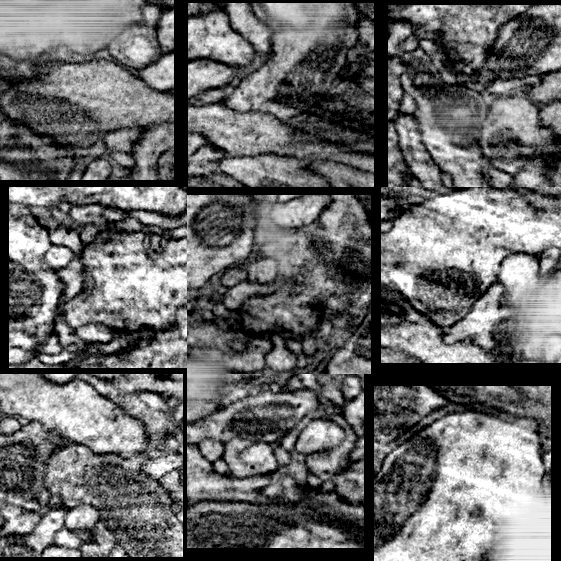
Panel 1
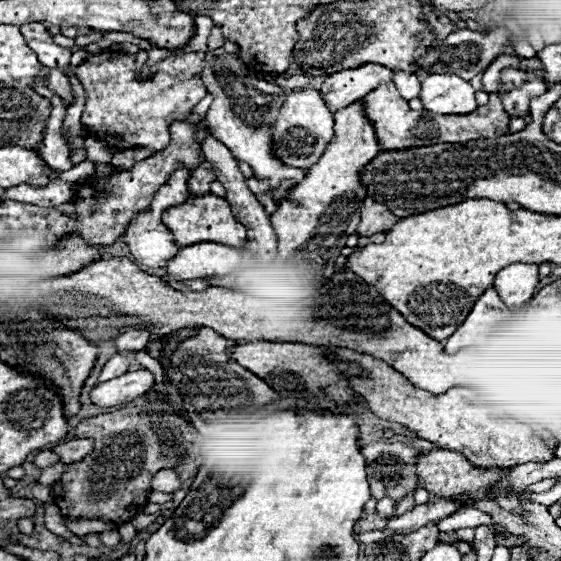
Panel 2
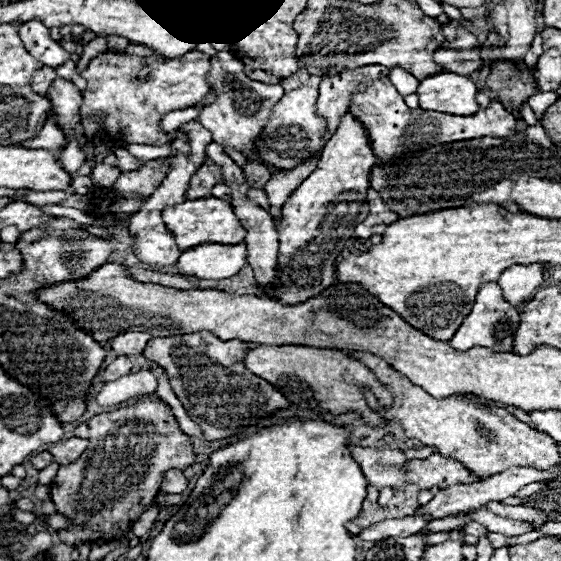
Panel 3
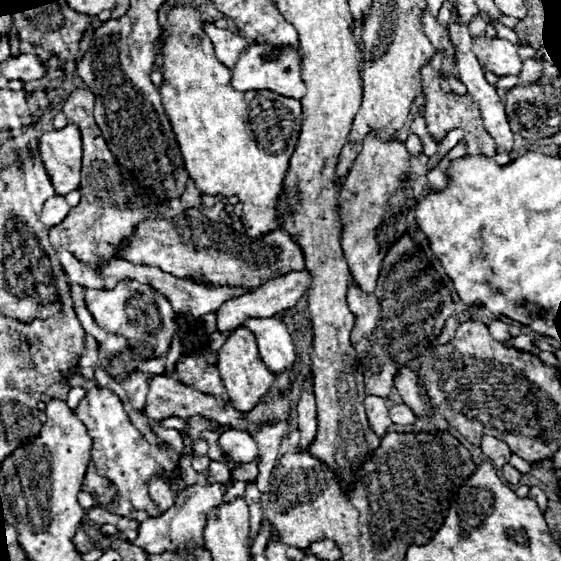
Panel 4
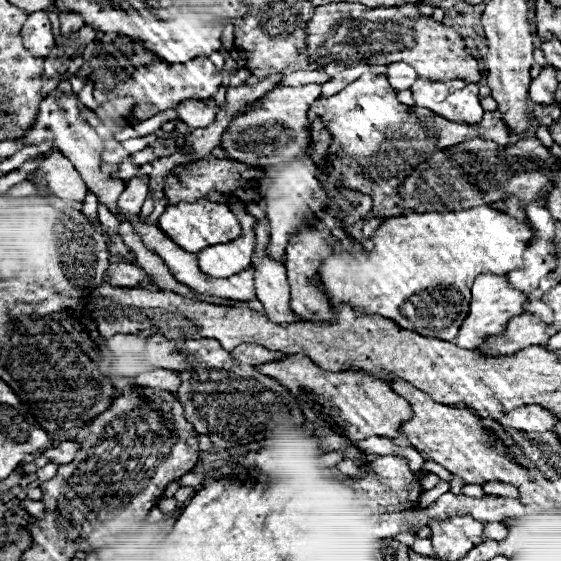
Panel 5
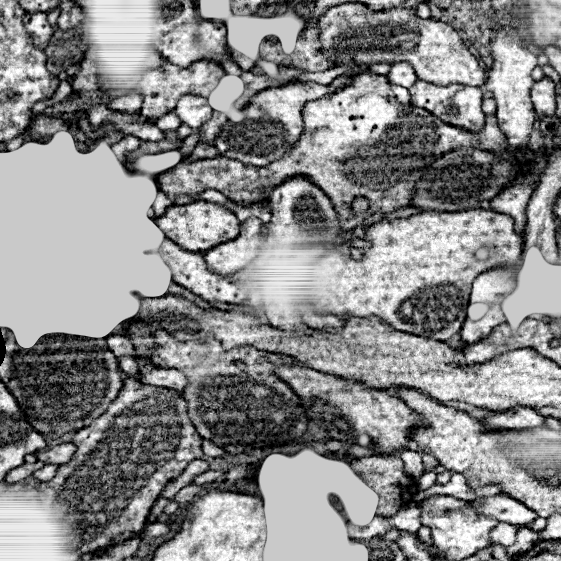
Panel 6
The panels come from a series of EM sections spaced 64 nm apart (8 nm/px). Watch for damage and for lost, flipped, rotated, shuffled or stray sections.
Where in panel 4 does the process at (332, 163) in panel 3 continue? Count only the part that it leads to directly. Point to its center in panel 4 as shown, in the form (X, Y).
(193, 246)

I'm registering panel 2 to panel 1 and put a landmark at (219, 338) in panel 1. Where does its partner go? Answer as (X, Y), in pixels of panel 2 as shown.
(36, 517)

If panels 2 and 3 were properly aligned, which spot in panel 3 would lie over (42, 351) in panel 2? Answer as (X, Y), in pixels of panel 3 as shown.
(42, 351)

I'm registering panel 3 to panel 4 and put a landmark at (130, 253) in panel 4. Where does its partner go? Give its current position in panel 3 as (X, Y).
(342, 140)

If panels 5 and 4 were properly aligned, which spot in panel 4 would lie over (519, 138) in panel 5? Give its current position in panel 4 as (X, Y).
(87, 81)

